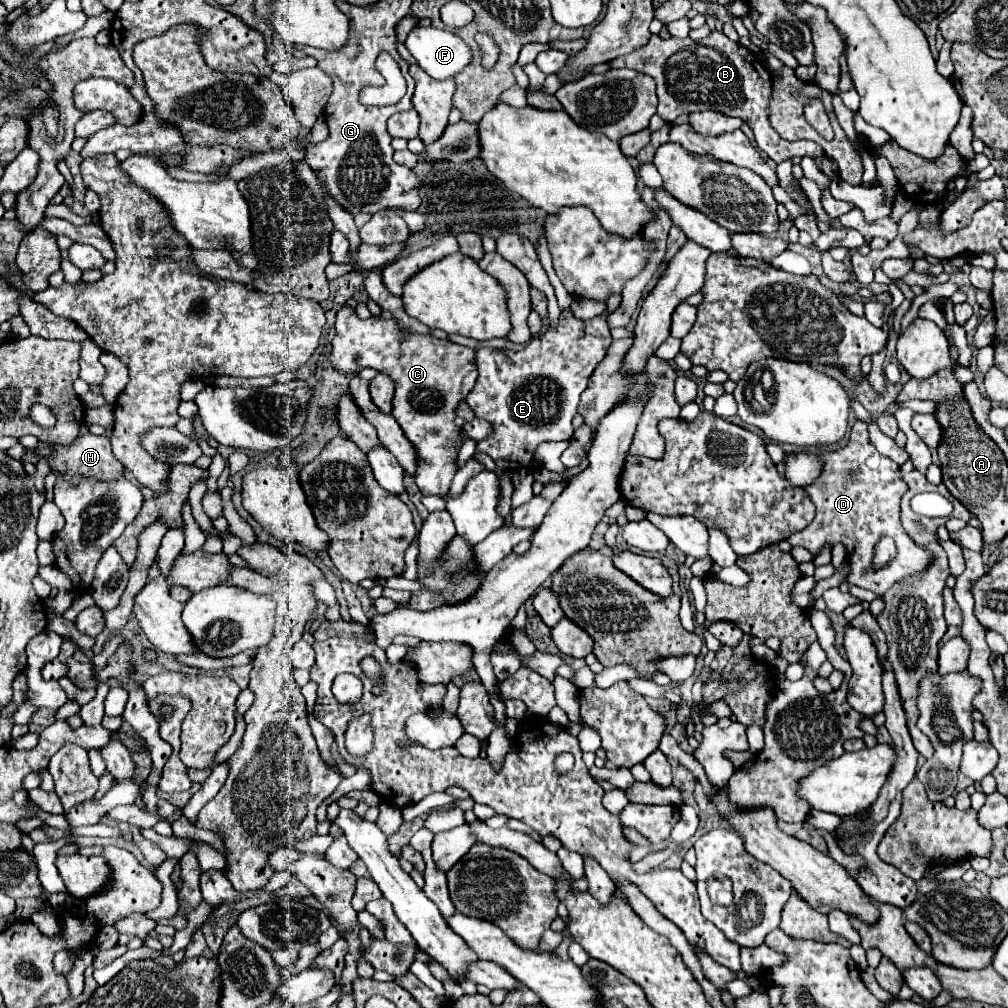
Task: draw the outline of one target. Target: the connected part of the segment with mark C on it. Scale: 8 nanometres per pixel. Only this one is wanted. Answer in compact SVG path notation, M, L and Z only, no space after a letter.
M345 305L337 311L329 361L343 375L371 367L393 379L393 417L417 451L415 483L423 495L445 495L457 471L457 453L461 449L455 437L461 431L455 425L455 409L477 381L475 349L455 345L447 339L435 339L433 335L405 331L393 319L369 317L363 321L353 307Z

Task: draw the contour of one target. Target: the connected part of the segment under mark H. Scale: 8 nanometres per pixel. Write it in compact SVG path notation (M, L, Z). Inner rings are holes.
M81 425L81 431L79 431L79 435L77 435L77 439L73 443L69 443L69 445L53 445L53 443L39 441L33 451L37 453L39 459L47 459L49 461L49 469L57 477L61 477L61 479L65 479L69 483L79 483L81 479L113 481L113 479L123 477L123 471L125 471L125 467L111 453L109 439L105 435L97 437L97 435L89 433L89 429L85 425Z

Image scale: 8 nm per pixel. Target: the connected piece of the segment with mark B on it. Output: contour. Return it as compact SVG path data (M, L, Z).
M711 31L711 35L701 41L693 41L689 37L671 37L663 41L659 35L653 35L645 47L611 61L611 65L629 67L655 79L659 97L657 115L667 123L673 123L673 119L679 115L689 115L693 111L717 111L743 119L751 127L757 147L765 151L775 163L795 155L809 155L812 158L823 155L823 149L813 141L777 139L777 131L773 131L769 125L765 111L771 97L771 71L759 55L751 53L739 43L733 43L721 31Z

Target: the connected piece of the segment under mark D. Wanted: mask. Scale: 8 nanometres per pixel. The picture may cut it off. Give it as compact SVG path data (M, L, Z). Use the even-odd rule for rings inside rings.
M857 421L851 429L851 441L847 447L835 453L823 453L825 467L821 477L805 487L811 501L817 507L815 519L801 531L791 535L787 541L791 545L807 547L811 553L819 555L823 543L843 543L847 547L849 577L851 585L871 589L873 593L885 595L889 587L901 579L919 575L933 563L933 555L917 545L901 527L901 497L907 491L907 483L899 477L899 465L889 457L881 455L869 441L869 427L863 421ZM881 535L889 535L897 543L897 557L885 569L871 571L871 559L875 543Z

